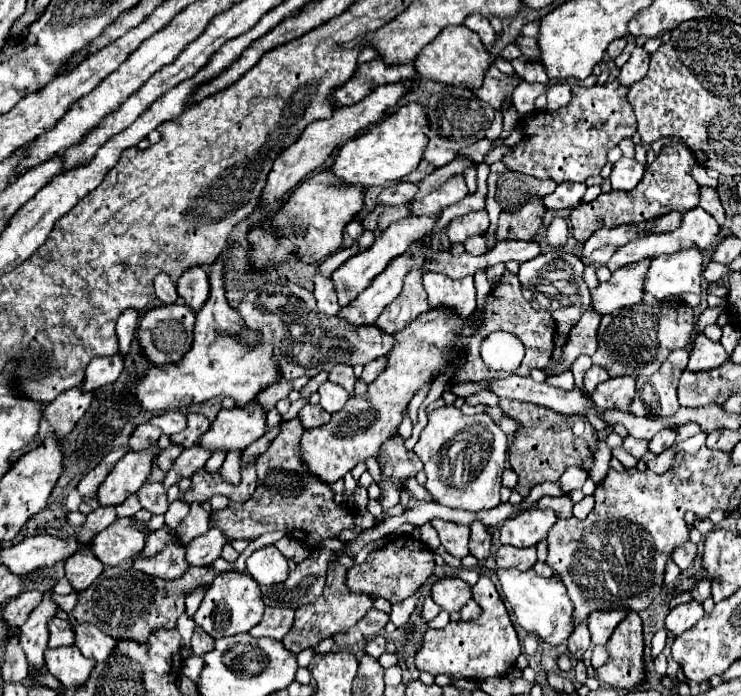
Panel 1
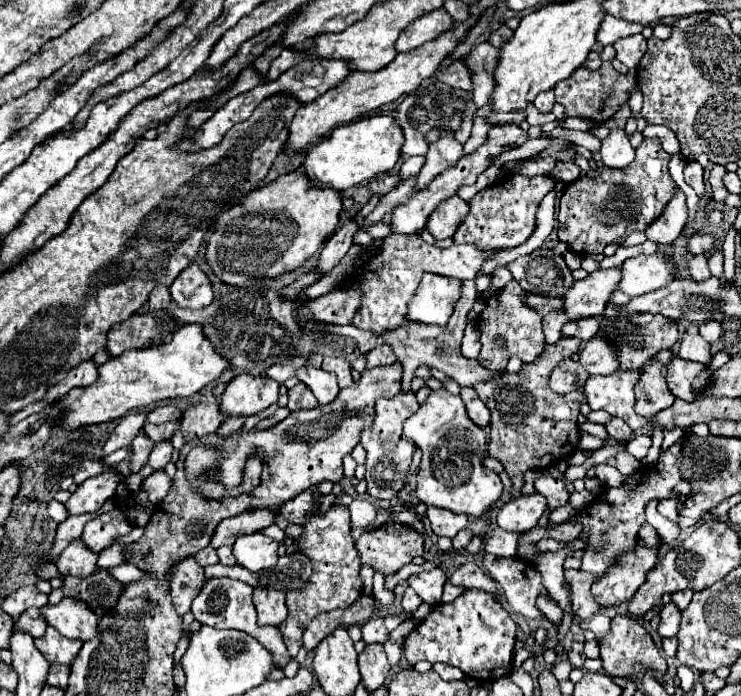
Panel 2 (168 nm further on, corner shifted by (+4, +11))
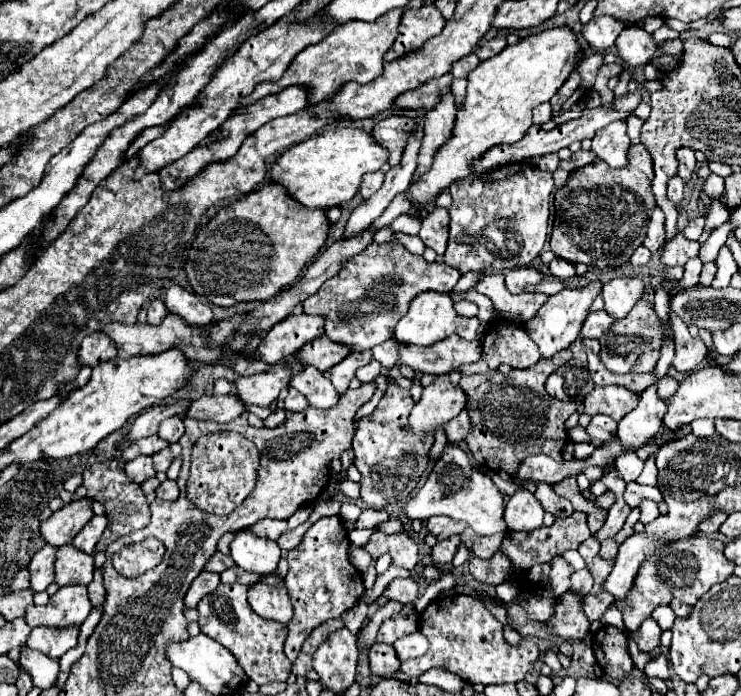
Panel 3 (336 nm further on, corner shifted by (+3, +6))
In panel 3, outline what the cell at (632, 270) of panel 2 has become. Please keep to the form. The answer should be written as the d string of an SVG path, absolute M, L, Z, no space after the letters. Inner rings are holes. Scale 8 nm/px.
M616 278L602 286L602 298L604 298L604 310L614 320L626 318L626 314L632 310L632 306L642 298L644 292L644 280L640 278Z

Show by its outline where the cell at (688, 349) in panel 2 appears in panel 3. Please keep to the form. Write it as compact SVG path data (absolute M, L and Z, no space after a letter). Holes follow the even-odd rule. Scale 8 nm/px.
M668 310L668 316L670 316L670 324L676 332L676 340L674 340L676 356L672 360L672 368L676 368L682 374L690 374L690 372L698 370L700 364L706 360L706 356L708 356L706 344L700 338L692 338L686 324L682 322L682 318L678 318L672 310Z

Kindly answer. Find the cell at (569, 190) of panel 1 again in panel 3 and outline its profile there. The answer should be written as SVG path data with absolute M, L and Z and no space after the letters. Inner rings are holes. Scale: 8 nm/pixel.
M578 150L578 152L572 154L572 158L562 160L562 162L560 162L560 168L566 170L566 172L572 172L572 170L576 170L576 168L580 168L580 166L586 166L586 164L594 162L596 158L598 158L598 156L594 154L594 150Z

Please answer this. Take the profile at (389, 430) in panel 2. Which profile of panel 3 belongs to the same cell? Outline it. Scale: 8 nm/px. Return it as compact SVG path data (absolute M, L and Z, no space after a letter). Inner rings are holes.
M388 376L388 388L376 410L362 418L358 422L352 450L354 450L354 466L362 474L360 480L360 498L370 508L384 508L390 502L402 502L410 498L412 490L416 488L418 480L422 478L426 466L430 448L434 444L432 436L418 436L410 430L408 416L414 408L414 400L408 390L400 388L398 384L390 382Z

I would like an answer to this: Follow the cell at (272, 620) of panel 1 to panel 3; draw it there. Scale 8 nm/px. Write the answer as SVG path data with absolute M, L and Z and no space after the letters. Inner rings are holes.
M258 582L258 584L250 586L250 590L248 590L248 604L262 618L278 620L282 624L288 624L294 614L292 602L290 602L284 586L276 588L276 586L268 586L264 582Z

